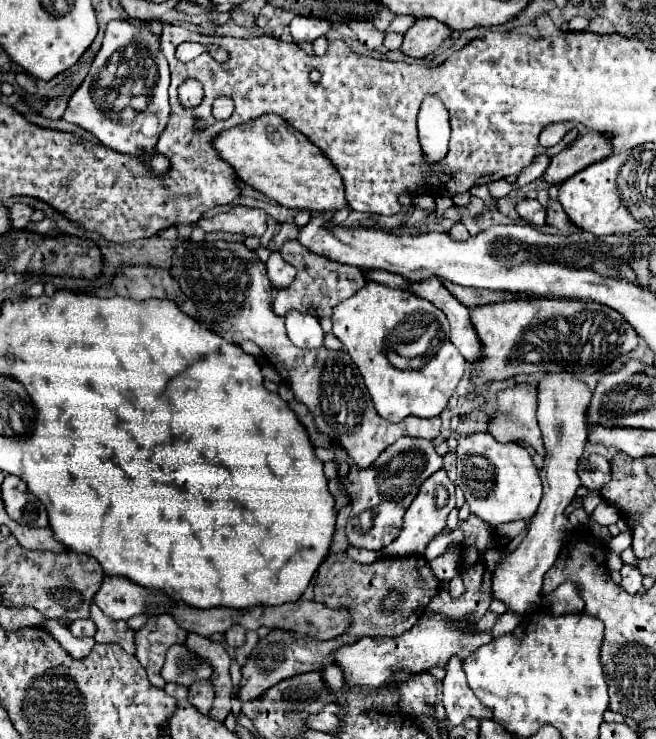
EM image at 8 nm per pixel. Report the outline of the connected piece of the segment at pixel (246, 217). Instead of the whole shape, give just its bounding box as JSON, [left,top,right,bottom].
[198,206,266,238]

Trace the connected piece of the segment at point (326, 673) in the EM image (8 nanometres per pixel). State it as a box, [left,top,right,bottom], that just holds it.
[322,666,344,690]

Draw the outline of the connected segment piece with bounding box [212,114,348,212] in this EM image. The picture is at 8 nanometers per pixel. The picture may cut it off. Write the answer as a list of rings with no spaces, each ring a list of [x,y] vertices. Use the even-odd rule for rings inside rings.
[[[264,114],[232,130],[220,132],[212,138],[218,156],[228,162],[236,176],[266,194],[270,200],[288,208],[308,208],[314,212],[328,212],[346,206],[344,186],[340,174],[328,164],[328,158],[286,120],[276,114]]]

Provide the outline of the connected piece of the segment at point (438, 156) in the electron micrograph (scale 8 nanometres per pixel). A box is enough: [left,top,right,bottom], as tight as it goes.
[417,94,448,164]

